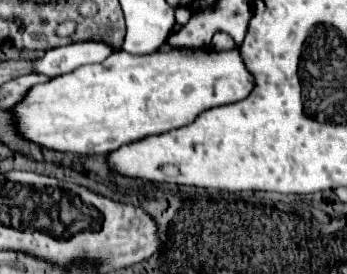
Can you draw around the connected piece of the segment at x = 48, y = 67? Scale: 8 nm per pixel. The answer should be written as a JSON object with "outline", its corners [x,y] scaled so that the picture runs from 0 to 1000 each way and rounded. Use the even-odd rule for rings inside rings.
{"outline":[[[236,150],[202,157],[133,186],[121,215],[104,215],[104,266],[161,281],[202,266],[254,230],[294,230],[329,179],[294,150]]]}

